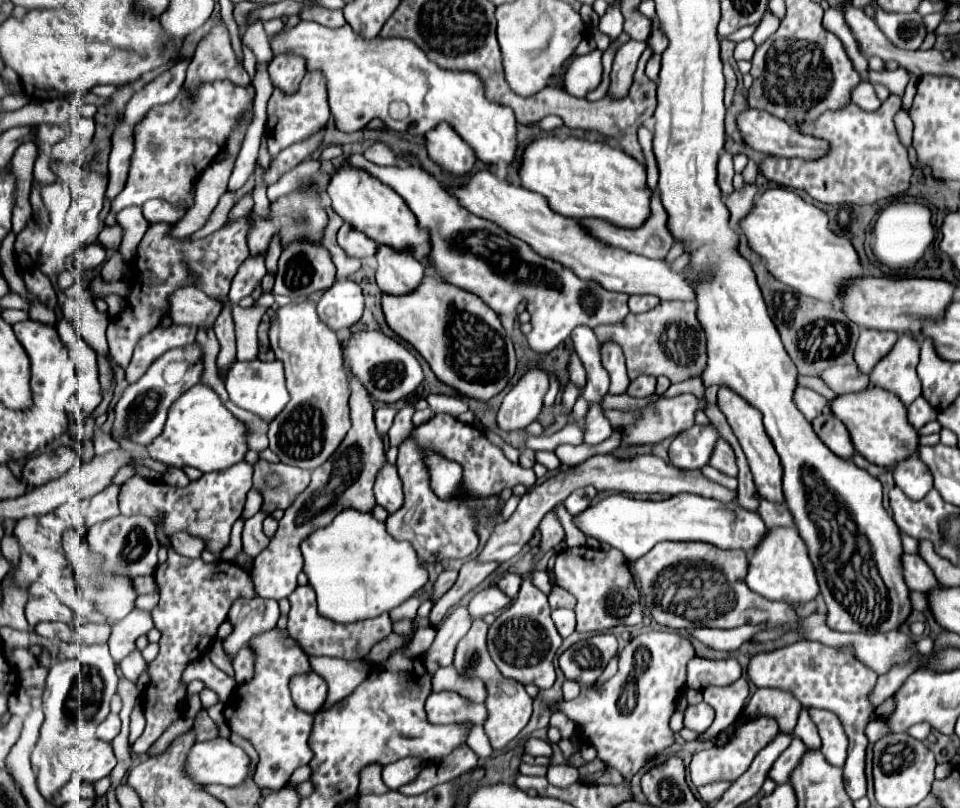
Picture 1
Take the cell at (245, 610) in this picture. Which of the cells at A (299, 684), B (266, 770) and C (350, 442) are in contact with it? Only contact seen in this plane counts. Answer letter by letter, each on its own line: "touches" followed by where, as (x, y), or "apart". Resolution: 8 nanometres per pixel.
A: apart
B: touches (259, 633)
C: touches (267, 599)

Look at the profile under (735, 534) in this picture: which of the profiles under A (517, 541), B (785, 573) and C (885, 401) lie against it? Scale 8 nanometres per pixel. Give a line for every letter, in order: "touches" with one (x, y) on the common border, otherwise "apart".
A: touches (703, 496)
B: touches (758, 542)
C: apart

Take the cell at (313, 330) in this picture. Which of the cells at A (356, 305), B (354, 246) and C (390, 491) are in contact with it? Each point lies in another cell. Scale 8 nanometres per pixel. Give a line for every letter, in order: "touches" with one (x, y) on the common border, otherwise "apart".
A: touches (325, 321)
B: apart
C: apart

